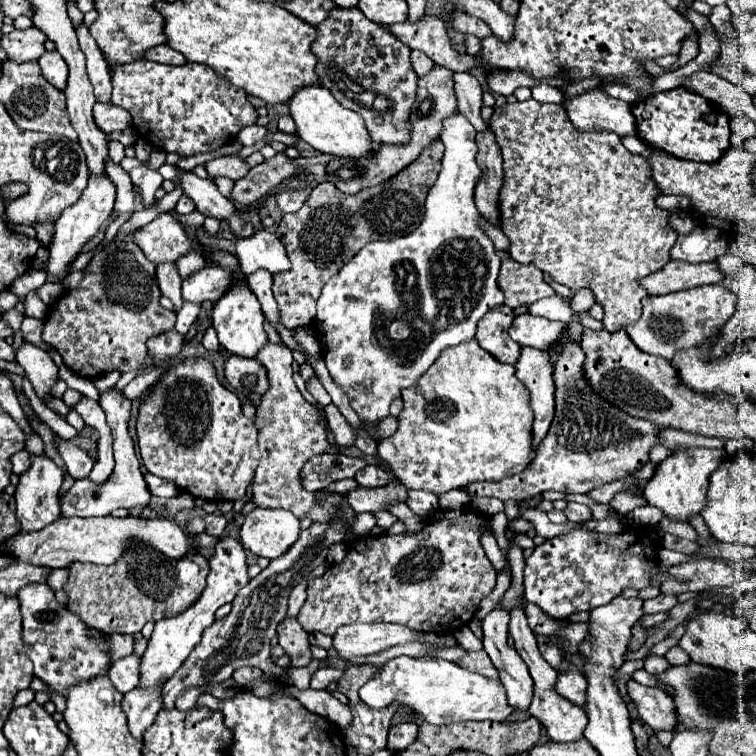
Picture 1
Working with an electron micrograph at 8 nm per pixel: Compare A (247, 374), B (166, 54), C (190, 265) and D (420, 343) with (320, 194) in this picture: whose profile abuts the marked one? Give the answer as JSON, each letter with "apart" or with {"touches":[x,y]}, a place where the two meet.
{"A":"apart","B":"apart","C":"apart","D":{"touches":[385,240]}}

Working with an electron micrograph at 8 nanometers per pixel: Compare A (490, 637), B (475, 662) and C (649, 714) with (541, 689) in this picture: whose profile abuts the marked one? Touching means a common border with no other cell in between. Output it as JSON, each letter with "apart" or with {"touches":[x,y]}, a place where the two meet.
{"A":{"touches":[529,674]},"B":"apart","C":"apart"}

